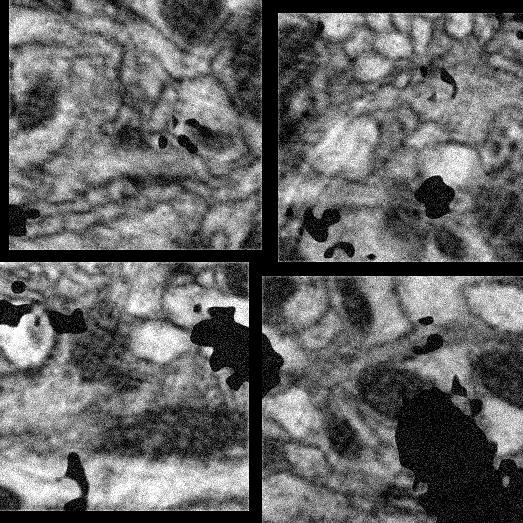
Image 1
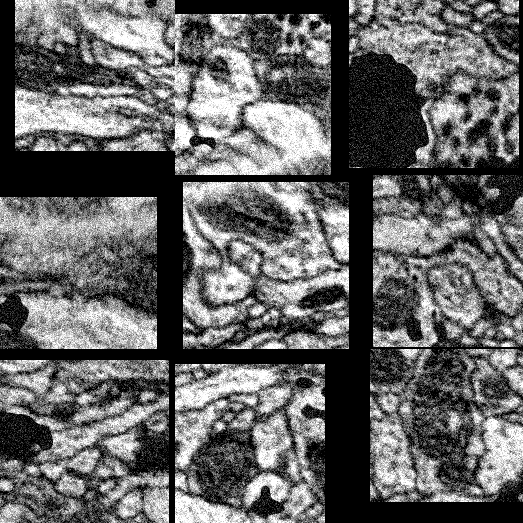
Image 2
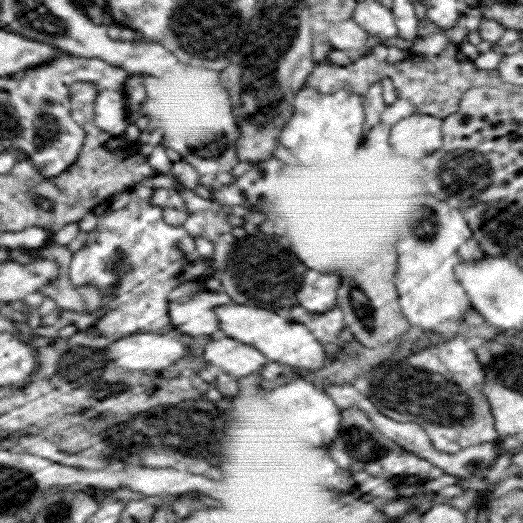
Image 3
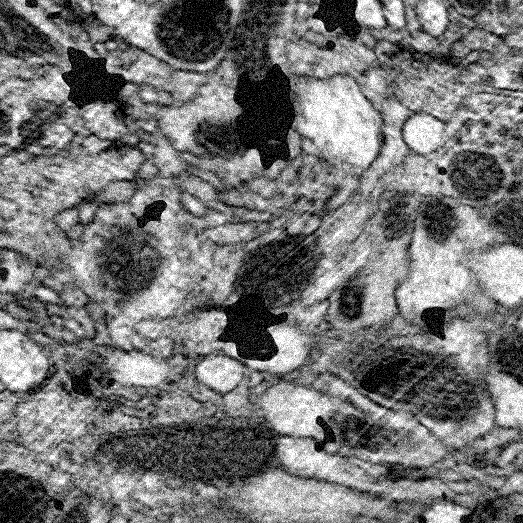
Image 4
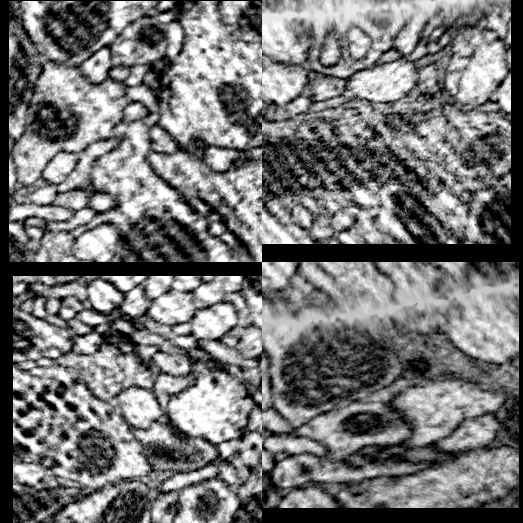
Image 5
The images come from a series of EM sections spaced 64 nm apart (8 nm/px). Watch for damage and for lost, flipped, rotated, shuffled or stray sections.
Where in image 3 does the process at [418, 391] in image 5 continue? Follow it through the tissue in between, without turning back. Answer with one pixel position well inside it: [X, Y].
[313, 417]

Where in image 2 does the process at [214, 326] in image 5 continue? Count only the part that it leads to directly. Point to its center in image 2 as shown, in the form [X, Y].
[522, 381]

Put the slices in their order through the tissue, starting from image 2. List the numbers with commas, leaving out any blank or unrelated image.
2, 1, 3, 4, 5

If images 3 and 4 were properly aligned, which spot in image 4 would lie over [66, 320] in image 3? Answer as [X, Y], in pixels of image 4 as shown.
[75, 321]

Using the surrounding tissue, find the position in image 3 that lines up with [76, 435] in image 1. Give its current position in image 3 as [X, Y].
[81, 429]

